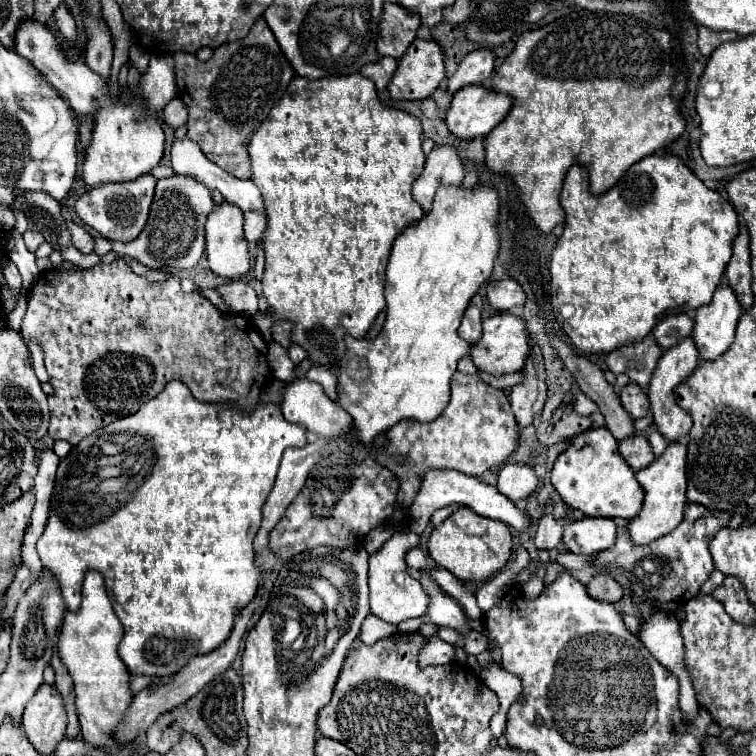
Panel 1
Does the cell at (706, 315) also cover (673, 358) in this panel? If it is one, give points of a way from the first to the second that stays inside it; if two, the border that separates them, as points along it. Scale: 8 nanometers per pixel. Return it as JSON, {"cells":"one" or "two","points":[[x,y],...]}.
{"cells":"two","points":[[691,335],[691,338],[693,338],[693,342],[695,343],[697,350],[699,351],[700,361]]}

